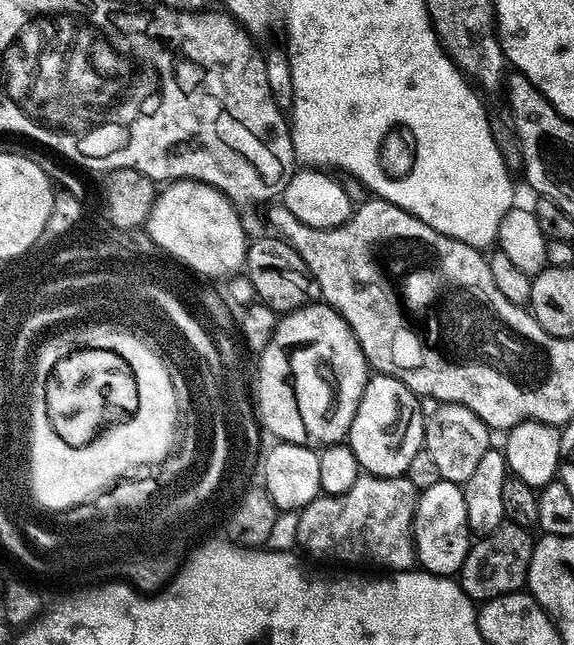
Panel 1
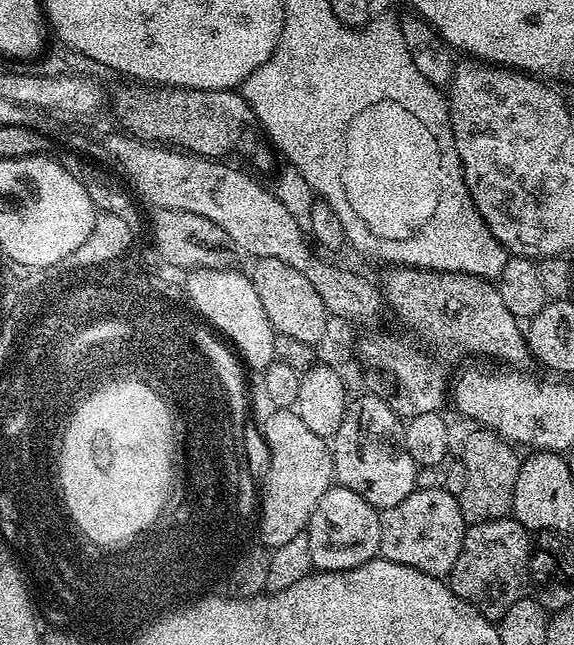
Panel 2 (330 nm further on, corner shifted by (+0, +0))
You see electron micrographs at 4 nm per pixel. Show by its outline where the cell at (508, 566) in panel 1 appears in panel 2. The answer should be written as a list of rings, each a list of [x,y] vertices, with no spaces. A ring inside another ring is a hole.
[[[514,518],[491,520],[481,524],[473,524],[464,533],[462,550],[458,554],[458,562],[454,562],[450,573],[450,587],[458,598],[465,600],[474,610],[478,610],[488,620],[499,622],[514,606],[514,602],[525,599],[524,587],[530,584],[530,532],[523,528]]]

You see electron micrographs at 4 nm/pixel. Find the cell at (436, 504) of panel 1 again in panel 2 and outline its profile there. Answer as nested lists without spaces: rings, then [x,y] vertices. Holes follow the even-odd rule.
[[[417,488],[398,506],[387,509],[380,518],[380,551],[383,559],[424,572],[428,576],[444,578],[451,573],[462,550],[466,525],[457,497],[444,488]]]

